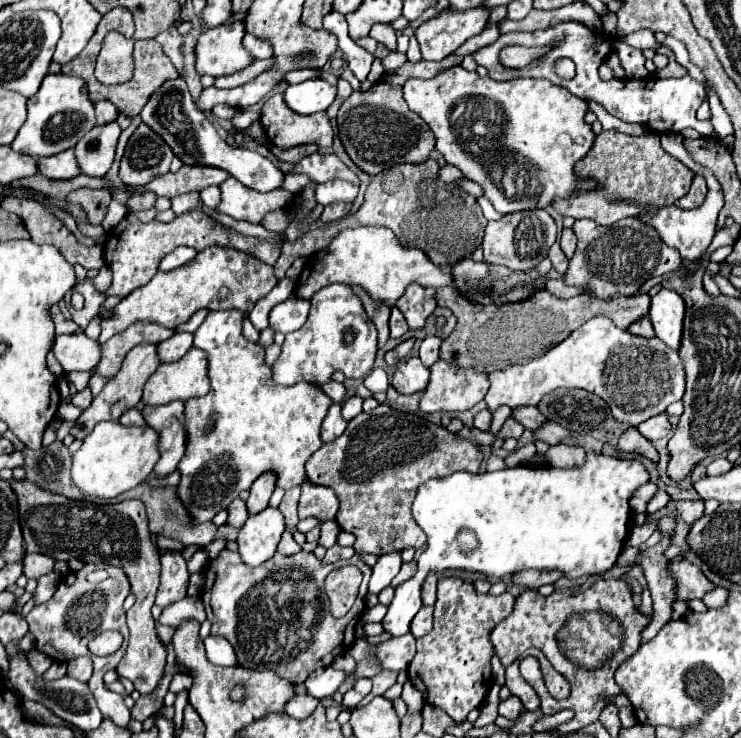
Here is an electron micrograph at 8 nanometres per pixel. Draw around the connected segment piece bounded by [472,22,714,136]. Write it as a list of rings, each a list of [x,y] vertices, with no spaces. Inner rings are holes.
[[[562,22],[558,26],[546,28],[546,30],[538,30],[536,32],[512,32],[512,34],[504,34],[500,36],[494,44],[480,48],[474,56],[474,60],[478,62],[478,66],[484,66],[490,74],[492,80],[504,82],[504,80],[512,80],[512,78],[546,78],[558,86],[568,88],[574,96],[586,100],[586,102],[596,102],[600,104],[608,114],[624,120],[624,122],[638,122],[648,126],[652,132],[680,132],[682,128],[694,128],[698,130],[702,136],[710,136],[714,132],[710,120],[696,120],[696,110],[700,108],[700,104],[704,102],[706,94],[704,94],[704,86],[694,80],[692,76],[682,76],[682,78],[646,78],[646,80],[602,80],[598,76],[598,66],[608,58],[608,54],[614,50],[612,44],[612,36],[600,34],[598,38],[592,34],[592,30],[586,24],[580,22]],[[550,42],[558,42],[558,48],[552,48],[544,58],[532,62],[530,66],[522,68],[522,70],[512,70],[512,68],[504,68],[500,64],[500,50],[506,46],[542,46],[542,44],[550,44]],[[560,58],[570,58],[576,64],[576,78],[574,80],[564,80],[556,74],[554,64]]]

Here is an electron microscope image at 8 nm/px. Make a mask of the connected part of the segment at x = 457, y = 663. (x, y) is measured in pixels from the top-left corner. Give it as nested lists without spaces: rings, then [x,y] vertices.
[[[438,578],[438,600],[434,604],[434,628],[416,640],[416,656],[408,666],[410,682],[424,694],[424,702],[442,708],[454,722],[466,720],[468,712],[482,706],[492,686],[490,660],[494,646],[490,632],[508,618],[516,598],[510,592],[500,596],[478,594],[470,580]]]

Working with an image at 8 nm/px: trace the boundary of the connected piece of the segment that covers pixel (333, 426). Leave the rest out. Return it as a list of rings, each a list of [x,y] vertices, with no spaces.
[[[332,404],[324,422],[322,422],[322,442],[332,442],[336,440],[344,430],[346,430],[346,420],[340,414],[340,404]]]

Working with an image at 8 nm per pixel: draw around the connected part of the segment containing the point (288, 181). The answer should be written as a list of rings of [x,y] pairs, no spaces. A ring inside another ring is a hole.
[[[286,174],[284,176],[284,184],[282,184],[282,188],[284,190],[290,190],[290,192],[294,192],[294,194],[302,194],[302,190],[310,184],[312,180],[308,178],[308,176],[304,176],[304,174]]]

